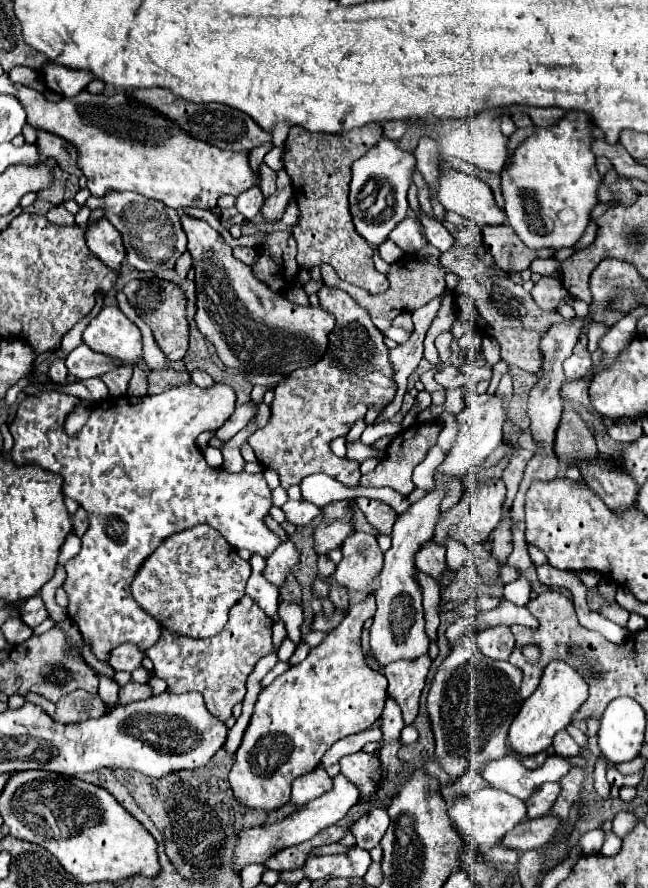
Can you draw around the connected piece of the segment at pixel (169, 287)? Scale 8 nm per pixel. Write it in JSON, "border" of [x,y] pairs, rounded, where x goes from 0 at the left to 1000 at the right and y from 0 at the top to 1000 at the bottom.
{"border":[[[207,315],[201,316],[191,324],[193,330],[201,342],[208,346],[211,354],[221,358],[221,363],[236,372],[236,381],[242,385],[242,390],[255,396],[255,401],[261,405],[279,405],[292,392],[292,363],[289,363],[289,336],[285,329],[261,315],[252,315],[252,327],[233,320],[233,336],[227,331],[218,331],[213,324],[207,324]]]}

